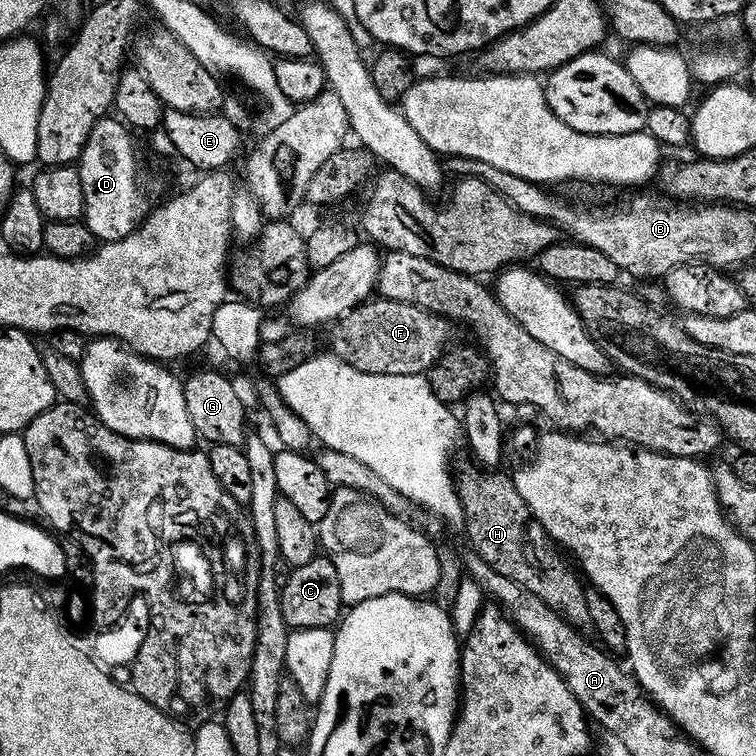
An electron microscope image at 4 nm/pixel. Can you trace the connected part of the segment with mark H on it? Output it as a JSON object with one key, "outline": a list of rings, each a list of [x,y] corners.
{"outline":[[[473,467],[464,468],[460,473],[457,471],[454,476],[464,515],[462,532],[472,543],[471,551],[477,552],[486,566],[494,566],[498,574],[506,574],[506,578],[514,578],[518,586],[526,586],[530,594],[538,594],[550,610],[559,612],[573,628],[587,629],[590,610],[586,610],[585,585],[577,569],[559,556],[557,545],[544,527],[532,519],[530,506],[526,506],[526,498],[518,494],[518,486],[514,486],[512,476],[501,470]]]}

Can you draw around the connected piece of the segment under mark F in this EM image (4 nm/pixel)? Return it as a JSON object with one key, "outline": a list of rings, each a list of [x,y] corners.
{"outline":[[[378,296],[345,313],[331,329],[331,353],[366,373],[408,376],[423,375],[445,355],[453,325],[416,304],[394,302]]]}

